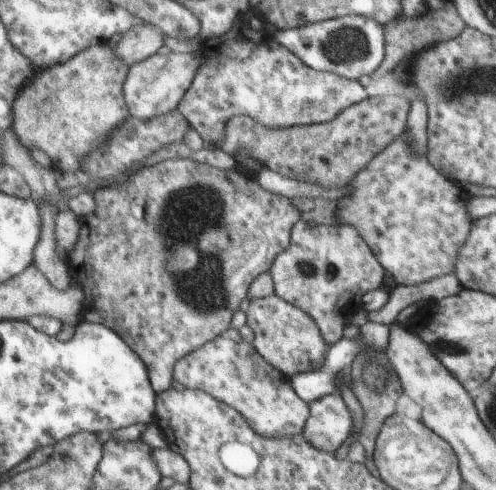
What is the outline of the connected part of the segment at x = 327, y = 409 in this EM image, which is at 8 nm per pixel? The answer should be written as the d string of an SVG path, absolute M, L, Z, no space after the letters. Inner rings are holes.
M340 392L309 404L308 424L303 435L320 450L334 453L353 428L350 411Z

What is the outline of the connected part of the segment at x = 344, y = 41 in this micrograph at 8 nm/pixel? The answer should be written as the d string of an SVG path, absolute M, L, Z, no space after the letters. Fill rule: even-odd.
M364 15L323 19L322 22L310 23L294 30L280 29L273 39L293 51L309 67L349 79L359 80L360 76L378 70L385 57L383 25Z

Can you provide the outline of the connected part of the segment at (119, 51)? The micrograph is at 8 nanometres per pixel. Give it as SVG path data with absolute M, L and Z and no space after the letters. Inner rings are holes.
M146 23L124 34L114 52L117 59L131 67L156 53L164 44L165 35L152 23Z

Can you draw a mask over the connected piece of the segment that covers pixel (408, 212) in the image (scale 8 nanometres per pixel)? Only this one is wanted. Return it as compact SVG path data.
M406 130L368 168L362 169L347 188L347 194L335 204L338 225L354 227L398 285L422 285L433 278L454 274L458 251L465 245L474 222L467 209L464 186L447 179L426 155L417 155L407 141Z

